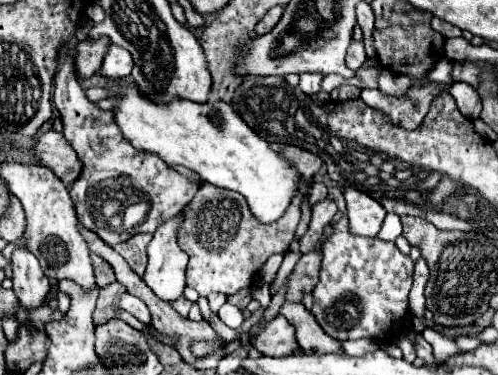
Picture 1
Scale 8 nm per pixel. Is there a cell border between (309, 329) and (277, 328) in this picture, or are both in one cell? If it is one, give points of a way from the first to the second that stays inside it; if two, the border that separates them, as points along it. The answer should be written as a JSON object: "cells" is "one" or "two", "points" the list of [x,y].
{"cells":"two","points":[[280,314],[286,317],[286,319],[294,326],[295,336],[299,348]]}

